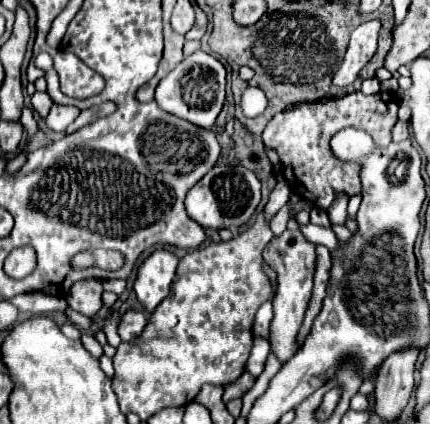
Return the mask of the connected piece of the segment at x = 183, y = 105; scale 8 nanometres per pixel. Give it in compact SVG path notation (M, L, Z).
M196 50L186 56L168 76L164 76L156 88L156 102L164 112L170 112L178 118L184 118L200 128L212 128L216 116L224 104L226 88L226 68L218 58L204 50Z

